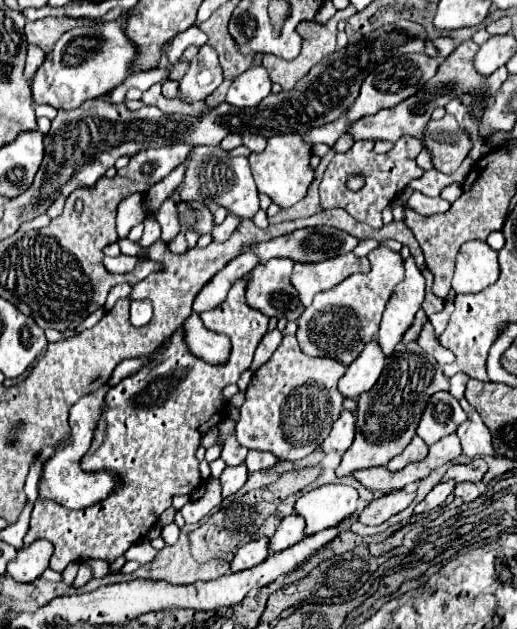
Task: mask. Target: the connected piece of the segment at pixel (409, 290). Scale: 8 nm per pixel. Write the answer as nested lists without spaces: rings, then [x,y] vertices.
[[[409,256],[405,264],[407,264],[405,280],[397,284],[393,296],[389,298],[377,336],[387,356],[395,350],[403,332],[411,326],[411,320],[415,318],[415,312],[421,308],[421,302],[425,298],[425,278],[417,268],[413,256]]]

